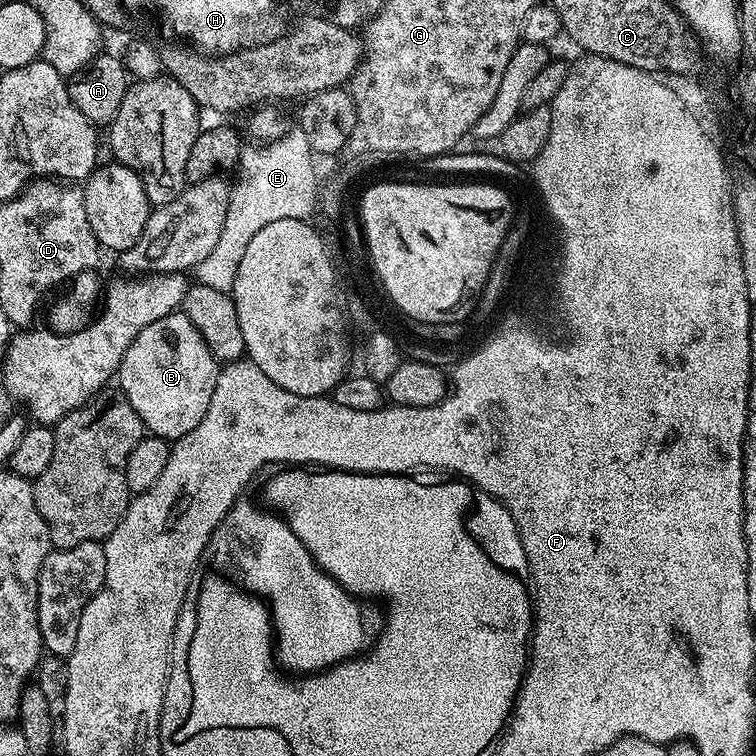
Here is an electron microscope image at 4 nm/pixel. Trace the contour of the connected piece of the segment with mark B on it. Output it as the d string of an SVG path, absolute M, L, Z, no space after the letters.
M177 310L166 318L158 318L158 322L150 322L150 326L146 326L136 335L134 342L124 351L124 357L120 359L118 388L124 393L130 406L134 408L151 435L175 442L190 434L190 430L194 430L194 426L202 422L210 406L210 398L214 394L217 371L218 361L206 346L202 334L198 334L194 322L190 322L190 318L186 318L183 311Z

